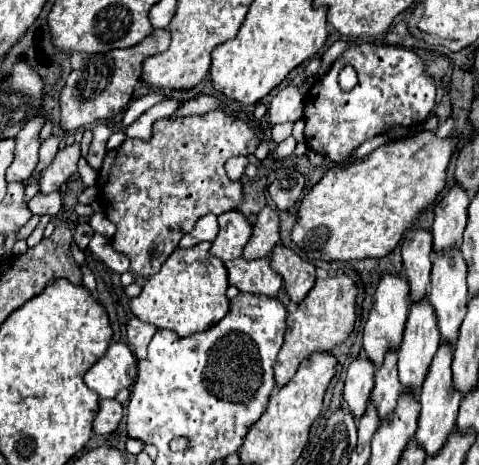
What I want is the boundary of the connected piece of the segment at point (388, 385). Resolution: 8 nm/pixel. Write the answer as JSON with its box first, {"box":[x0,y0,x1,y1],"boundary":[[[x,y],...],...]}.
{"box":[372,350,402,418],"boundary":[[[388,350],[382,366],[376,370],[376,384],[372,390],[372,400],[376,404],[380,418],[386,418],[396,408],[400,390],[402,390],[402,384],[398,382],[396,350]]]}

